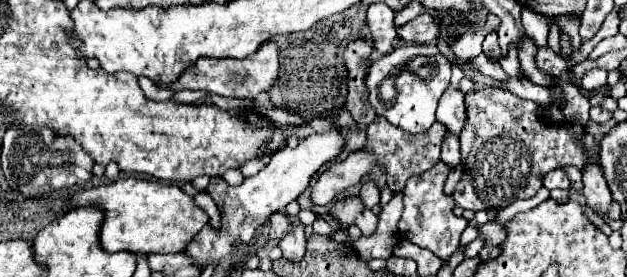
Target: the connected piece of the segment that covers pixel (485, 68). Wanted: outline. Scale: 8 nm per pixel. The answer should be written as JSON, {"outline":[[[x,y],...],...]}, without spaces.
{"outline":[[[482,53],[480,57],[476,57],[476,59],[472,59],[470,67],[474,67],[474,69],[480,71],[482,75],[488,75],[488,77],[492,77],[492,79],[496,79],[496,81],[508,81],[508,75],[506,75],[504,69],[500,67],[500,63],[494,61],[494,59],[490,59],[490,57],[486,57],[484,53]]]}

